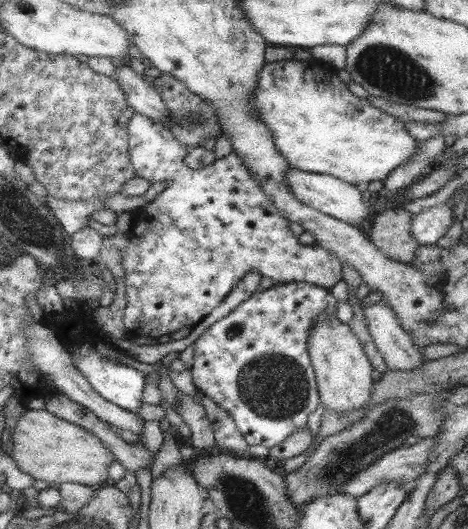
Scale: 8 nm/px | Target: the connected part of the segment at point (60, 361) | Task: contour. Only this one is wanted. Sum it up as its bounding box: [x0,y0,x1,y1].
[26,324,145,435]

